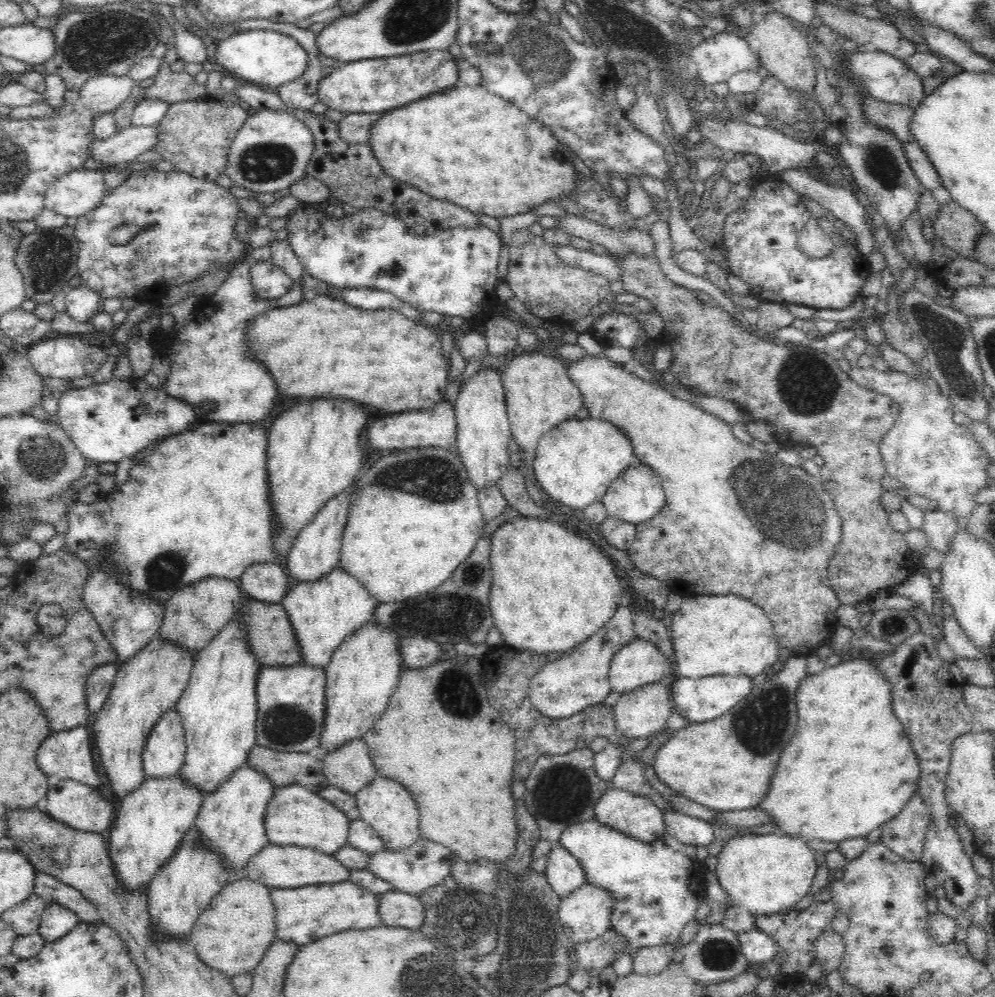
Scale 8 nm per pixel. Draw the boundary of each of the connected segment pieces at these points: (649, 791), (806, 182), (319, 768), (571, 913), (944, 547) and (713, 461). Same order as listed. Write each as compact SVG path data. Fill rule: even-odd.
M666 732L666 734L655 733L654 738L639 756L640 760L633 760L629 758L626 764L622 764L616 774L611 776L607 781L608 788L618 788L632 794L640 795L646 799L650 799L658 808L662 810L671 810L670 803L662 797L648 781L646 781L645 767L654 763L654 752L660 748L660 744L668 741L673 734Z
M786 168L786 170L780 170L775 173L775 176L782 179L784 183L788 183L788 186L792 187L799 195L808 196L813 198L818 204L821 204L825 209L828 209L836 218L850 226L850 229L856 233L858 242L856 244L857 250L861 255L866 258L874 248L874 234L872 234L871 225L868 224L868 218L866 218L866 211L864 206L858 203L855 193L838 186L837 184L830 185L824 184L822 181L807 175L796 168Z
M254 745L246 759L246 766L264 774L275 787L299 784L313 793L328 787L322 760L313 752L278 752Z
M584 883L561 899L559 919L572 944L583 943L608 931L614 897L594 885Z
M940 510L924 512L922 531L930 549L946 554L951 540L959 531L961 520Z
M586 354L581 360L568 363L566 375L570 377L572 384L578 387L578 391L582 395L582 407L586 408L588 417L610 422L614 427L618 428L618 431L622 431L630 439L632 450L638 462L650 467L654 474L658 475L665 490L666 505L654 518L636 525L636 538L630 548L626 549L630 562L634 567L644 575L665 582L671 593L681 594L684 597L736 594L736 596L742 596L746 600L752 600L754 604L758 604L766 612L766 617L772 623L772 631L778 637L779 645L790 648L794 654L806 656L814 652L822 644L827 643L829 637L839 626L835 612L841 602L837 599L836 593L830 584L827 570L831 555L834 554L834 546L840 540L842 529L840 529L840 515L835 510L832 495L822 489L819 478L808 475L802 469L802 466L789 467L785 465L778 457L761 449L761 447L742 443L732 434L732 426L713 413L708 413L689 401L677 398L662 386L644 381L632 372L630 366L614 363L602 354Z

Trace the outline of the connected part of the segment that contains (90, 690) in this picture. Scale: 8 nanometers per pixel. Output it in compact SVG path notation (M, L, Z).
M116 662L98 664L84 682L84 690L87 701L87 708L91 714L98 713L102 705L106 703L112 684L117 675L118 665Z

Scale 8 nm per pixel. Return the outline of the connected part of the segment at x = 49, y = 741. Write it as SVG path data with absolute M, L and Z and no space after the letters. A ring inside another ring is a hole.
M84 726L51 732L45 742L38 746L36 765L49 780L70 779L96 788L100 784L98 772L94 770L92 752L90 752L90 738Z

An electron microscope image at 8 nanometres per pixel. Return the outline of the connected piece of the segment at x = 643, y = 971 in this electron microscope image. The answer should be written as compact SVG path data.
M676 946L646 947L633 954L633 971L641 976L657 976L671 963Z

